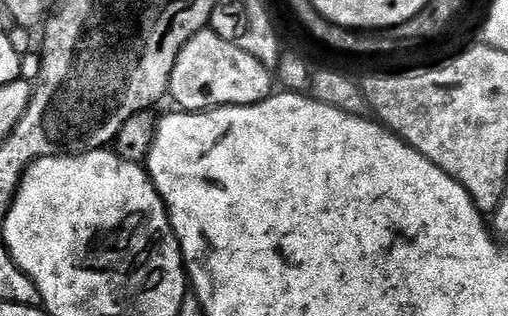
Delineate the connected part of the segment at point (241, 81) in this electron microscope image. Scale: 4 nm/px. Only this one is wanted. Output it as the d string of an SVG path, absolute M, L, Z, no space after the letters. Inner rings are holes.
M212 28L199 31L179 52L175 60L175 68L171 72L169 81L168 97L173 98L174 107L180 108L185 112L196 112L199 110L214 110L220 106L250 106L259 104L263 99L270 97L275 90L275 74L270 67L265 66L251 52L243 52L235 44L223 40Z

